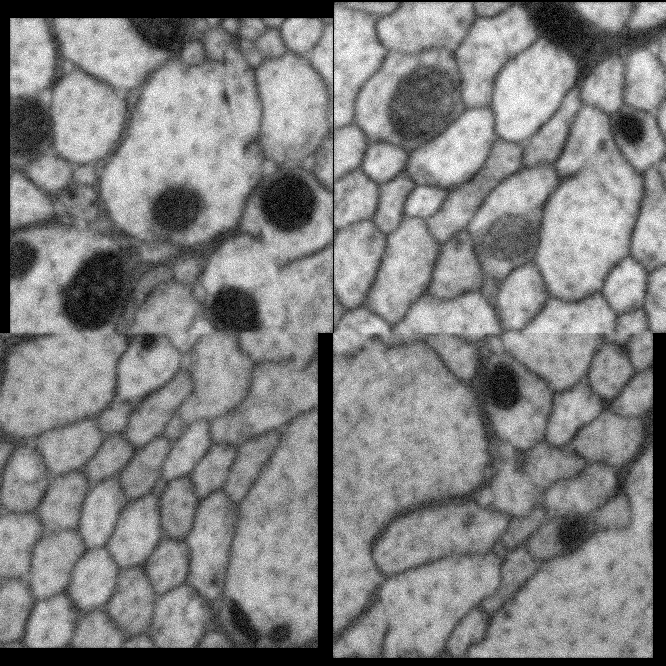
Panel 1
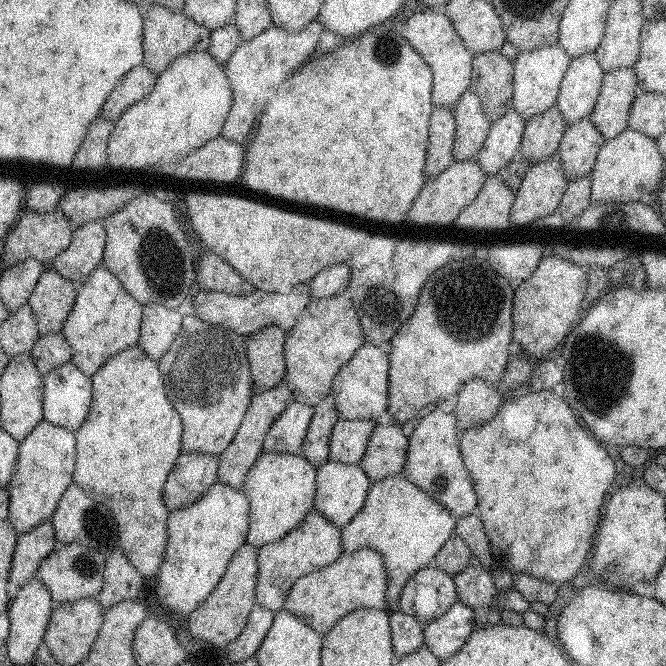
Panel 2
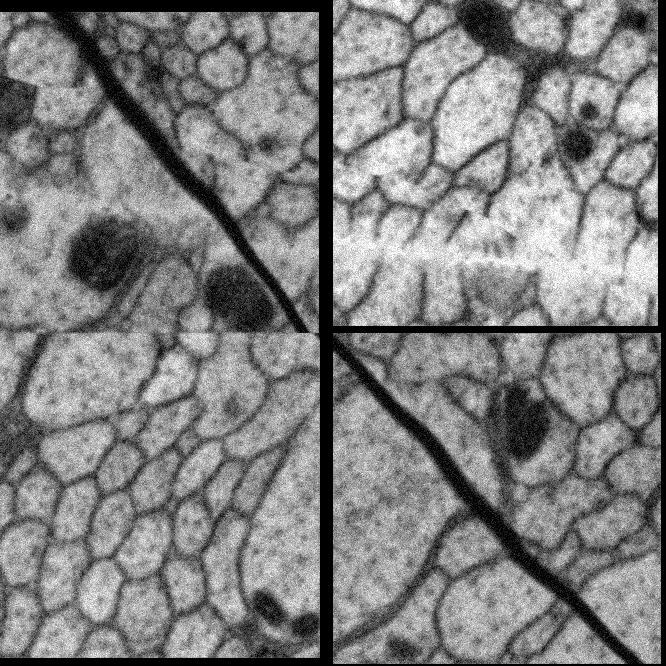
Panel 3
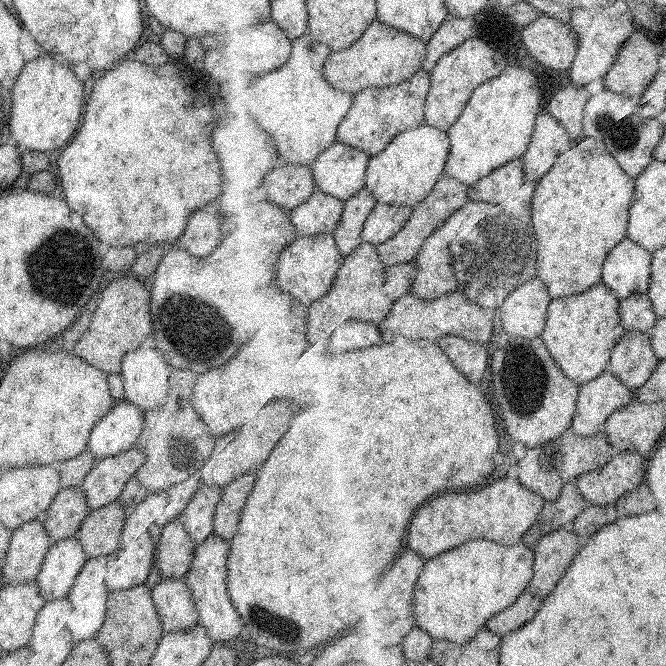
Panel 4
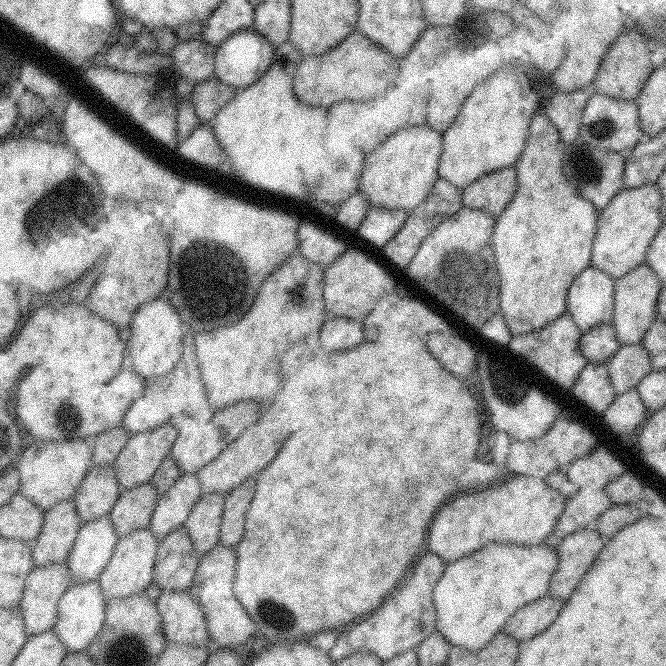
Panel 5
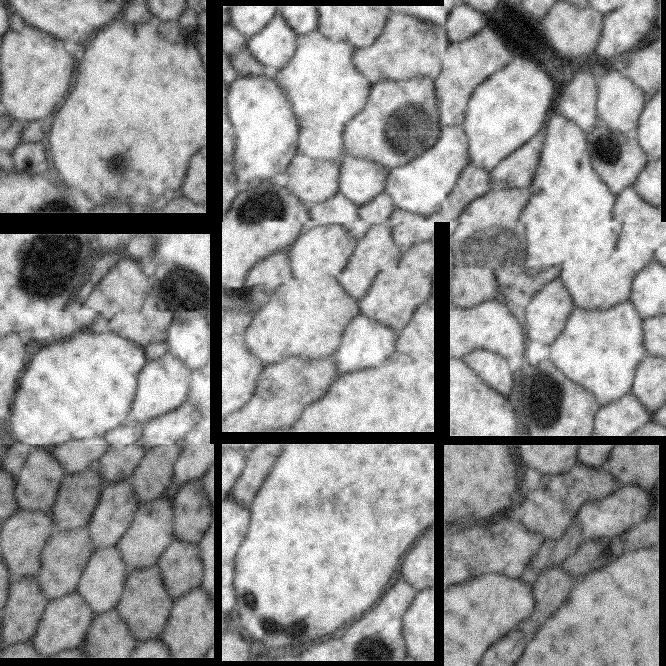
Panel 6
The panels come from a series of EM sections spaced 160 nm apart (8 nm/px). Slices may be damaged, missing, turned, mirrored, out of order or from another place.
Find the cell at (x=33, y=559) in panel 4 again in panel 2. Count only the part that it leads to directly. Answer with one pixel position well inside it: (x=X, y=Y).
(x=609, y=115)

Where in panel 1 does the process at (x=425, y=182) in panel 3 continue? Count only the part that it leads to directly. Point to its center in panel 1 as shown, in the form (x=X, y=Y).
(x=506, y=159)

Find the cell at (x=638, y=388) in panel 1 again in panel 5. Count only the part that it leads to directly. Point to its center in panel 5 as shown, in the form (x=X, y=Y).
(x=626, y=412)

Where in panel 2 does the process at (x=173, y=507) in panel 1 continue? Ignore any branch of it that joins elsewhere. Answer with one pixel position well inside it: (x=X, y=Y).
(x=489, y=79)

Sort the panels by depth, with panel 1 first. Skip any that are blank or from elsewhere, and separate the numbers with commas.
1, 6, 3, 4, 5, 2

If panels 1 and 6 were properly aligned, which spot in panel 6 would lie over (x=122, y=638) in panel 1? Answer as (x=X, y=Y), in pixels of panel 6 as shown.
(x=143, y=628)

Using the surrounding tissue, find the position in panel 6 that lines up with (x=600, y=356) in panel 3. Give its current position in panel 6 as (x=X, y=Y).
(x=615, y=332)

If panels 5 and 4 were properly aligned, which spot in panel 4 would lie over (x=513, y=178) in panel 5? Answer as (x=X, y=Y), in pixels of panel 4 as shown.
(x=512, y=177)

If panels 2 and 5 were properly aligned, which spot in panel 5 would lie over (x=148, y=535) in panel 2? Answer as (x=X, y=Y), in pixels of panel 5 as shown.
(x=530, y=154)

